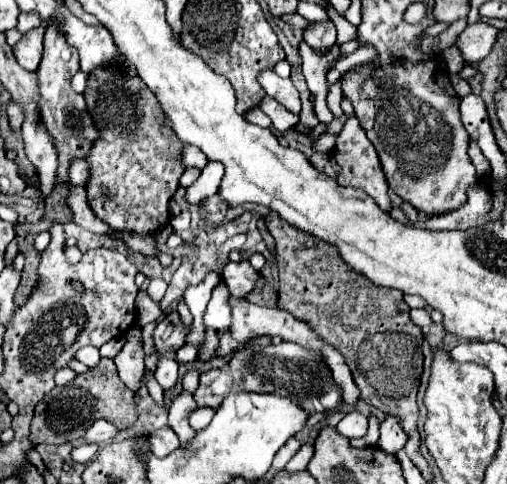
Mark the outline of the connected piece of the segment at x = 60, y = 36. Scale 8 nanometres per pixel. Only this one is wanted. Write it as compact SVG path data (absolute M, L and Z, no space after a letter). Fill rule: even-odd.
M49 22L45 32L45 54L37 70L39 90L41 90L39 112L43 116L47 130L55 136L55 142L59 144L59 182L67 184L69 180L65 174L71 158L85 158L87 150L91 148L91 142L95 142L95 138L99 136L91 122L83 96L73 92L69 86L69 80L77 70L79 70L79 54L75 52L75 46L69 46L59 22Z

